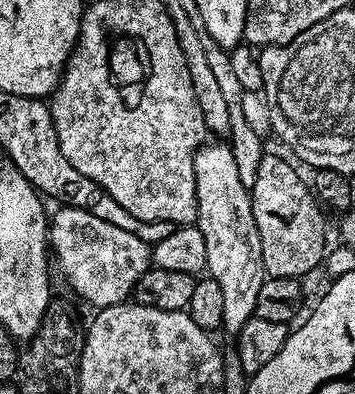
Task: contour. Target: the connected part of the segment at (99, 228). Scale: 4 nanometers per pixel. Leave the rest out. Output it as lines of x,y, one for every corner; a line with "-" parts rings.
59,206
49,216
49,246
59,258
59,266
67,275
71,288
83,300
92,304
92,309
108,308
114,304
122,304
132,299
137,282
153,267
151,259
152,245
137,234
129,234
129,230
121,230
121,226
113,226
113,222
105,222
89,214
89,210

